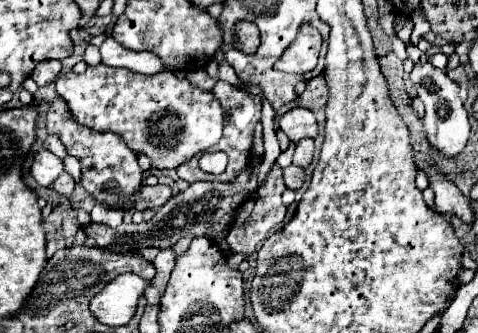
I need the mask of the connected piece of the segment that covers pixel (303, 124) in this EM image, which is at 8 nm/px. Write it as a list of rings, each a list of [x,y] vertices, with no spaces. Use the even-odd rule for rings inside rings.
[[[294,108],[290,112],[286,112],[280,122],[278,122],[280,130],[286,132],[286,136],[298,144],[302,138],[316,138],[318,136],[318,124],[316,118],[310,110],[306,108]]]

